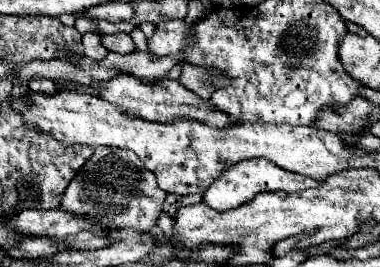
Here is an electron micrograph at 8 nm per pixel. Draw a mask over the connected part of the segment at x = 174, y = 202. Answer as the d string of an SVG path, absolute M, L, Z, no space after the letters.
M167 195L165 203L163 203L163 213L167 213L169 217L175 217L177 211L185 205L193 205L193 203L201 203L203 195Z

